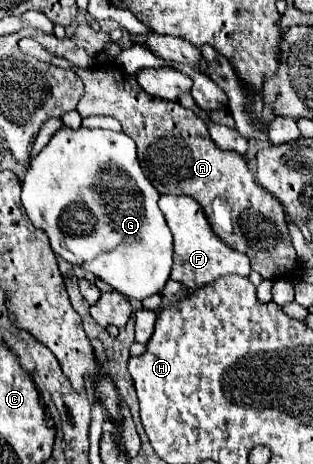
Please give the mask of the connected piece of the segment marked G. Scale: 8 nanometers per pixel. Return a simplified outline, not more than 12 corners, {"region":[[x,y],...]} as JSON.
{"region":[[60,129],[22,205],[52,251],[138,301],[172,233],[136,143]]}

